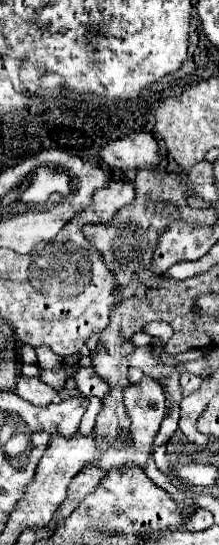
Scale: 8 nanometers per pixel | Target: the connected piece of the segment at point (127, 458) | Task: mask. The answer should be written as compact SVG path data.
M145 375L137 385L127 385L127 389L123 391L123 399L125 399L125 407L127 407L127 415L131 419L131 435L133 435L133 447L131 449L123 449L121 453L117 455L103 455L99 459L99 467L103 469L119 469L119 467L145 467L145 461L147 461L147 453L153 451L153 437L157 435L159 431L159 425L161 425L161 419L165 415L165 395L163 395L163 389L161 385L151 377L151 375Z

